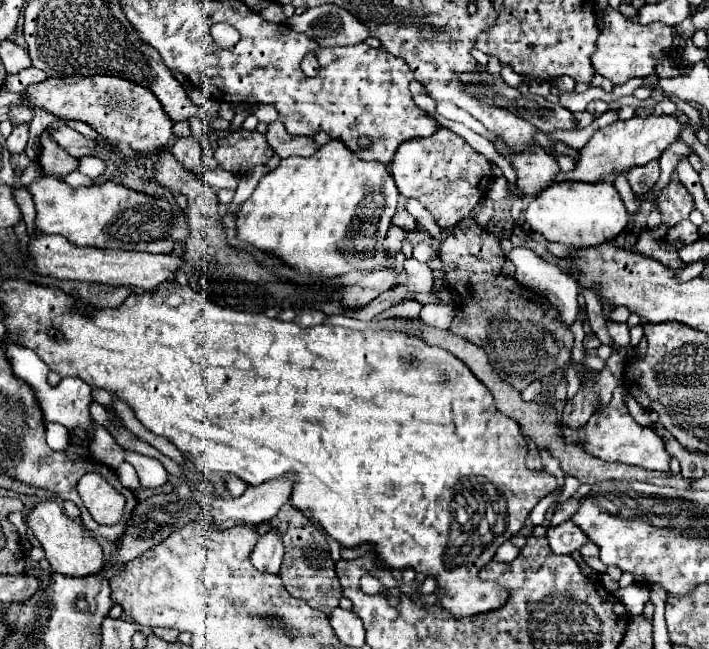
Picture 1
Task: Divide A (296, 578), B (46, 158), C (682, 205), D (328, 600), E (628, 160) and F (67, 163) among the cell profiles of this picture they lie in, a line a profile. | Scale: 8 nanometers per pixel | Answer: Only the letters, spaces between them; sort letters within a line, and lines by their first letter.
A D
B F
C
E

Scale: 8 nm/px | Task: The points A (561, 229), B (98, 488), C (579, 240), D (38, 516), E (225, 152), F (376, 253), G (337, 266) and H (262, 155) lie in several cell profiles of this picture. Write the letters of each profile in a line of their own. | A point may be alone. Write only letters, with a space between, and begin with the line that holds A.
A C
B
D
E H
F G

